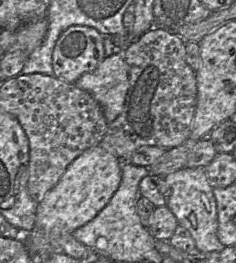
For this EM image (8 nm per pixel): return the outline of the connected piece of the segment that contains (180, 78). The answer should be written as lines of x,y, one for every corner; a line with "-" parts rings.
151,29
124,50
128,65
129,85
122,112
107,125
99,144
118,159
126,158
141,146
157,146
166,151
183,144
191,132
191,124
197,105
196,72
186,62
185,42
165,29

